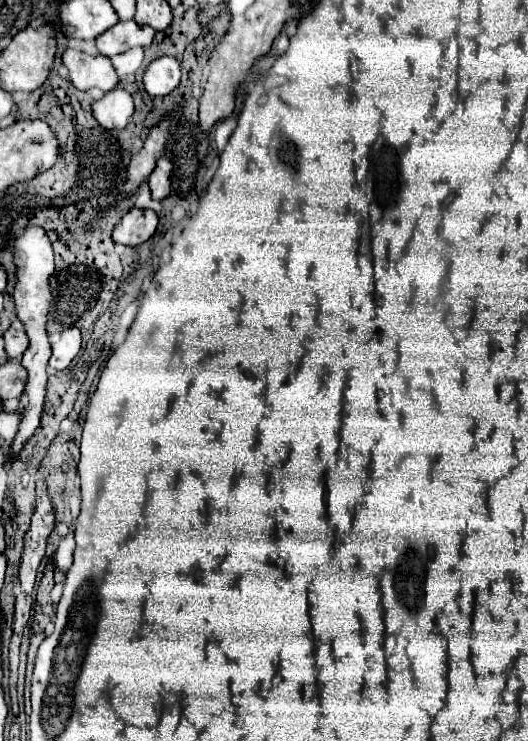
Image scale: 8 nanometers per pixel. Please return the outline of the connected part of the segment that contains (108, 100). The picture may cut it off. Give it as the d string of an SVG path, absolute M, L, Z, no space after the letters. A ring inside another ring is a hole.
M125 89L105 93L101 101L93 103L95 119L107 129L125 129L127 123L131 121L133 111L135 111L133 99Z

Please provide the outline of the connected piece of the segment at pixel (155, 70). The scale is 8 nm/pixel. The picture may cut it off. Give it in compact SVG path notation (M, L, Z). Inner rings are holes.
M173 57L155 59L143 75L145 91L149 93L151 99L169 95L179 85L179 79L181 79L181 63Z

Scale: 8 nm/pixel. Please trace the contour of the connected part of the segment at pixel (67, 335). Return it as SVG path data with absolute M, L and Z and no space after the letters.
M69 327L61 333L61 339L53 343L53 355L49 359L49 367L53 371L63 371L71 365L75 355L81 349L81 331L77 327Z

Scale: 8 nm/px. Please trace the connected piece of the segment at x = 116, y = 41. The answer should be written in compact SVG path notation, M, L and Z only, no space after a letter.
M121 21L107 33L99 35L99 39L95 39L95 45L101 51L101 55L113 57L133 47L149 47L153 37L155 31L151 31L151 27L139 27L135 21Z

